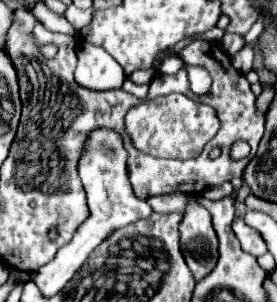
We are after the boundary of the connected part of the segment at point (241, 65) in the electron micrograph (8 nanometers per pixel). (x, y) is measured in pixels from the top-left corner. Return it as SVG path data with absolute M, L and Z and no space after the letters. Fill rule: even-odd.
M246 44L234 58L232 58L232 64L238 72L242 74L248 74L252 68L254 68L254 46L252 44Z

